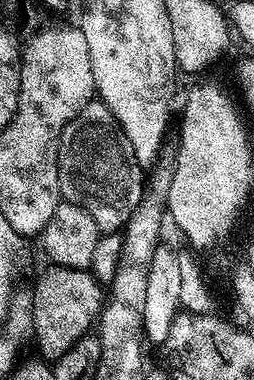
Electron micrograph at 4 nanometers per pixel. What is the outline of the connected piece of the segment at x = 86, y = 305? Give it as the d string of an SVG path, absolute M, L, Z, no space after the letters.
M54 264L48 268L33 285L33 337L38 351L46 357L42 358L52 363L94 328L103 304L103 289L92 272Z

